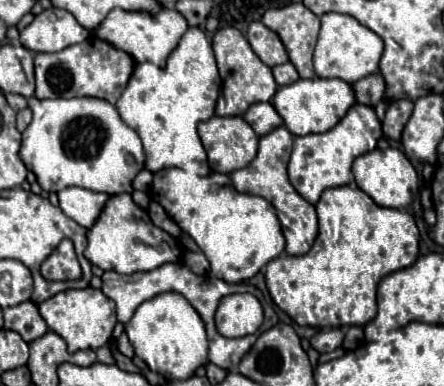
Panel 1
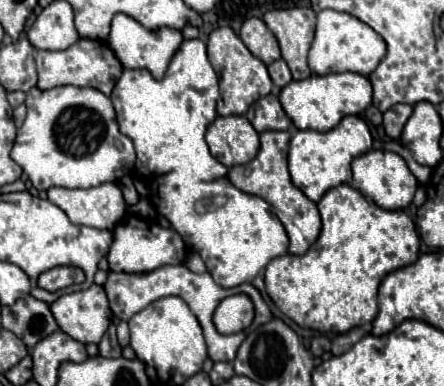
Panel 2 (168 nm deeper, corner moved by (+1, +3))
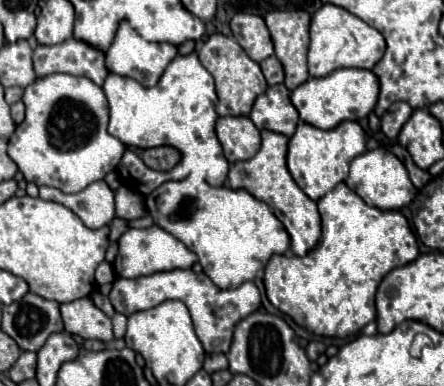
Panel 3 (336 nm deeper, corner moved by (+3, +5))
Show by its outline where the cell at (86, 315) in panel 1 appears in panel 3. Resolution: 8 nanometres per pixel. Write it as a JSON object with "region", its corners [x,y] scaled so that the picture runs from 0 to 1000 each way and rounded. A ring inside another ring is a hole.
{"region":[[[203,767],[153,782],[153,788],[140,788],[135,808],[140,808],[144,850],[158,865],[171,865],[180,876],[230,881],[239,891],[257,881],[248,824],[212,793]]]}

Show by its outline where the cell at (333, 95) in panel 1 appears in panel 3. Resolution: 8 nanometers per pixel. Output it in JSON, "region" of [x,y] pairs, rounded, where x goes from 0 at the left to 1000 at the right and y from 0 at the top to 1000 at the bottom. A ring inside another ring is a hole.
{"region":[[[766,176],[730,202],[694,202],[694,212],[685,212],[667,233],[658,233],[658,269],[676,290],[676,311],[685,311],[712,332],[743,337],[775,311],[824,306],[851,264],[851,238],[856,238],[851,202],[842,197],[838,181]]]}

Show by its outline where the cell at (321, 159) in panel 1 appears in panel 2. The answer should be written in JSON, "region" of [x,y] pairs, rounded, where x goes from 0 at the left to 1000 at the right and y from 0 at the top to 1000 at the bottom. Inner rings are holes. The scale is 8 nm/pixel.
{"region":[[[779,301],[757,332],[739,342],[671,337],[658,352],[649,383],[649,438],[658,477],[676,487],[703,523],[716,523],[734,492],[793,466],[788,420],[797,415],[797,399],[811,404],[836,383],[838,347],[815,301]]]}

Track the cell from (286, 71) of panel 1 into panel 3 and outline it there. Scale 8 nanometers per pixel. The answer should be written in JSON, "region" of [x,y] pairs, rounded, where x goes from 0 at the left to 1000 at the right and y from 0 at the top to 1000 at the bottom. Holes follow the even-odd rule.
{"region":[[[608,145],[608,150],[590,155],[590,161],[586,161],[586,176],[590,176],[590,187],[595,187],[595,202],[599,202],[604,223],[626,223],[626,218],[640,212],[640,176],[635,176],[635,166],[626,161],[622,145]]]}

